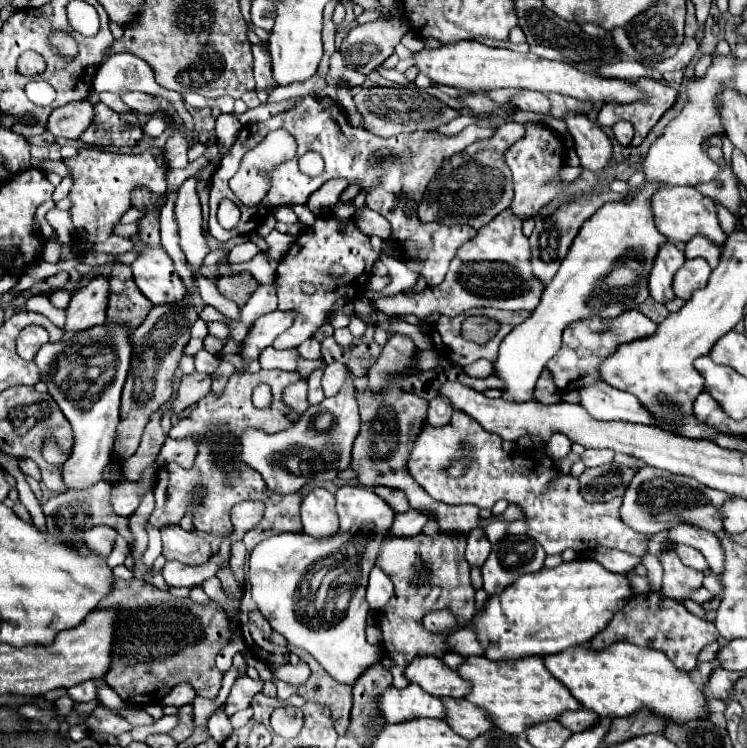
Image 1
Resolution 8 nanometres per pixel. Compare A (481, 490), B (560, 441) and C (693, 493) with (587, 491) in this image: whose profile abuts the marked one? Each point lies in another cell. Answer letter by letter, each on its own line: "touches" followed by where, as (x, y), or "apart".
A: touches (593, 501)
B: apart
C: touches (629, 483)

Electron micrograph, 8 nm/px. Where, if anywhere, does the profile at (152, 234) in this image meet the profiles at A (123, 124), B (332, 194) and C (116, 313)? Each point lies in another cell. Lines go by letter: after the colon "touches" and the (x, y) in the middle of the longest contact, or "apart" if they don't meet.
A: apart
B: apart
C: touches (139, 288)

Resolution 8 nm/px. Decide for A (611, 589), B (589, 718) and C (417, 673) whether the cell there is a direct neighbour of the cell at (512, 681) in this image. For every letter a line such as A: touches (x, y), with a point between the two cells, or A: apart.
A: touches (511, 659)
B: touches (569, 710)
C: touches (464, 678)

